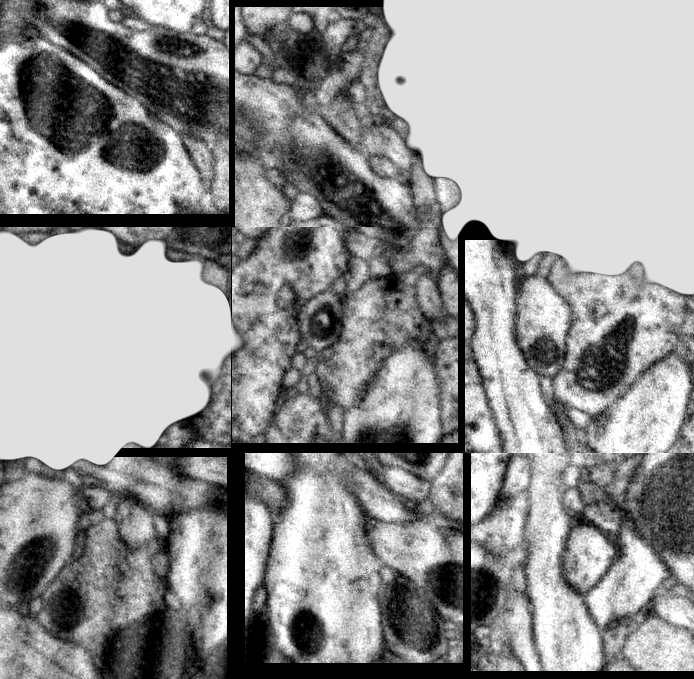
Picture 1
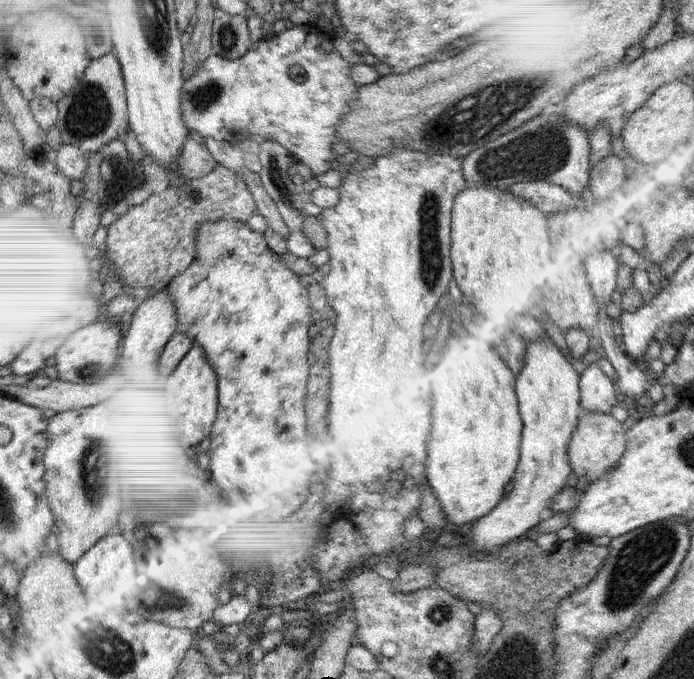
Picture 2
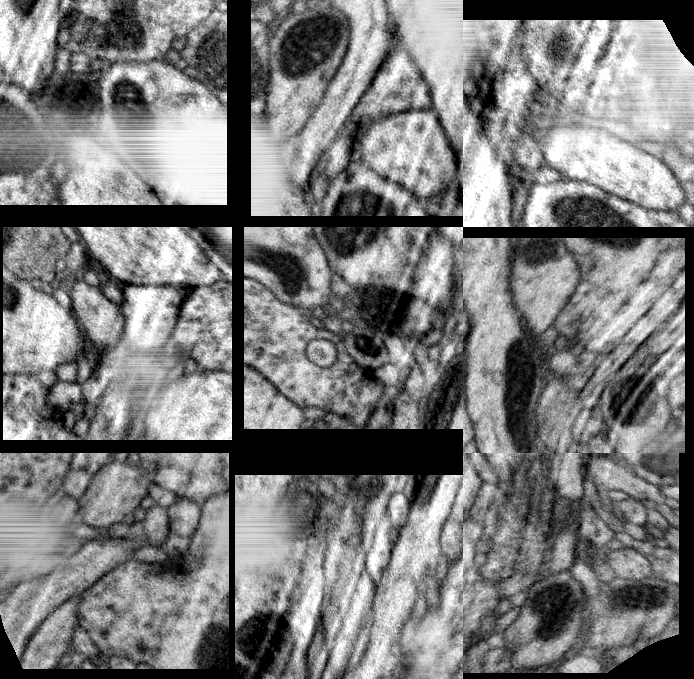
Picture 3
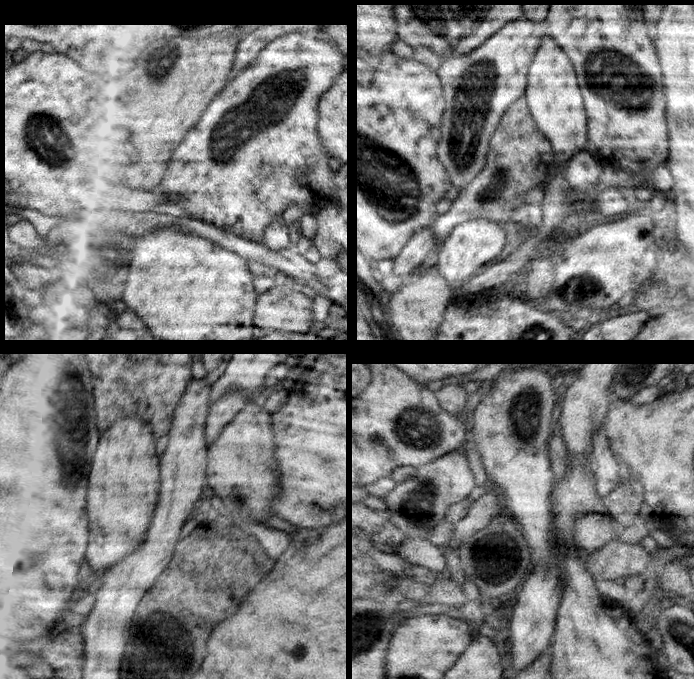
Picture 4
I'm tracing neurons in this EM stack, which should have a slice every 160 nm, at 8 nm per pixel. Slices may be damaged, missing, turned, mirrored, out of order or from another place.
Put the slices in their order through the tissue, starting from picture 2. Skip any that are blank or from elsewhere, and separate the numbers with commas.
2, 4, 3, 1

